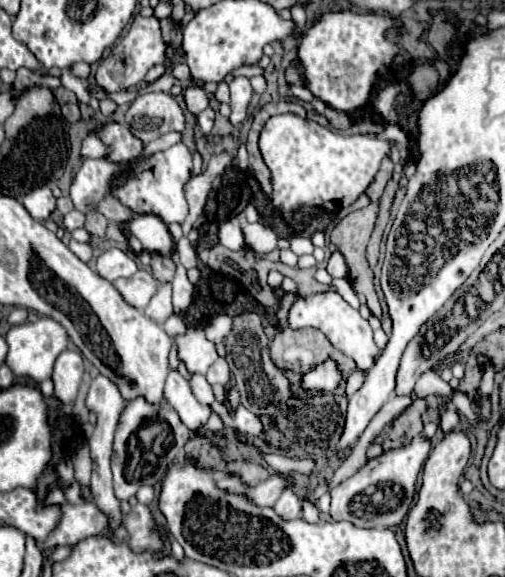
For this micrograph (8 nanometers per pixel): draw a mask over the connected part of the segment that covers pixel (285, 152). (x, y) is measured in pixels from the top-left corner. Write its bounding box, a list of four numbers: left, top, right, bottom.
[259,113,389,223]

